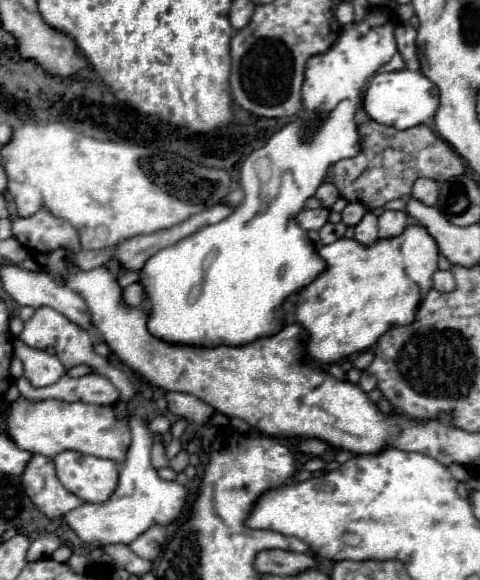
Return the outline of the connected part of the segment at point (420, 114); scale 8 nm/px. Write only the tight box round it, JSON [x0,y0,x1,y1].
[363,68,437,130]

